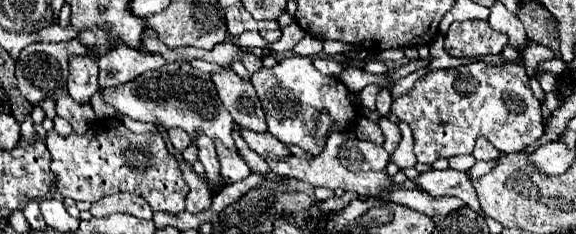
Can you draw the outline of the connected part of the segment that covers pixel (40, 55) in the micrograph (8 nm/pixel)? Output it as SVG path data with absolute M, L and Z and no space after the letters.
M66 40L56 44L30 44L20 52L20 58L16 60L16 80L20 94L32 104L40 104L42 100L50 98L56 100L58 96L68 94L68 74L70 74L70 58L74 54L86 52L86 48L78 40Z

